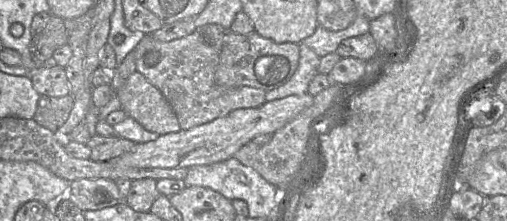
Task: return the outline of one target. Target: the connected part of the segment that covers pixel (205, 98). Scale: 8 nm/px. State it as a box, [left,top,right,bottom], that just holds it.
[135,31,266,130]

